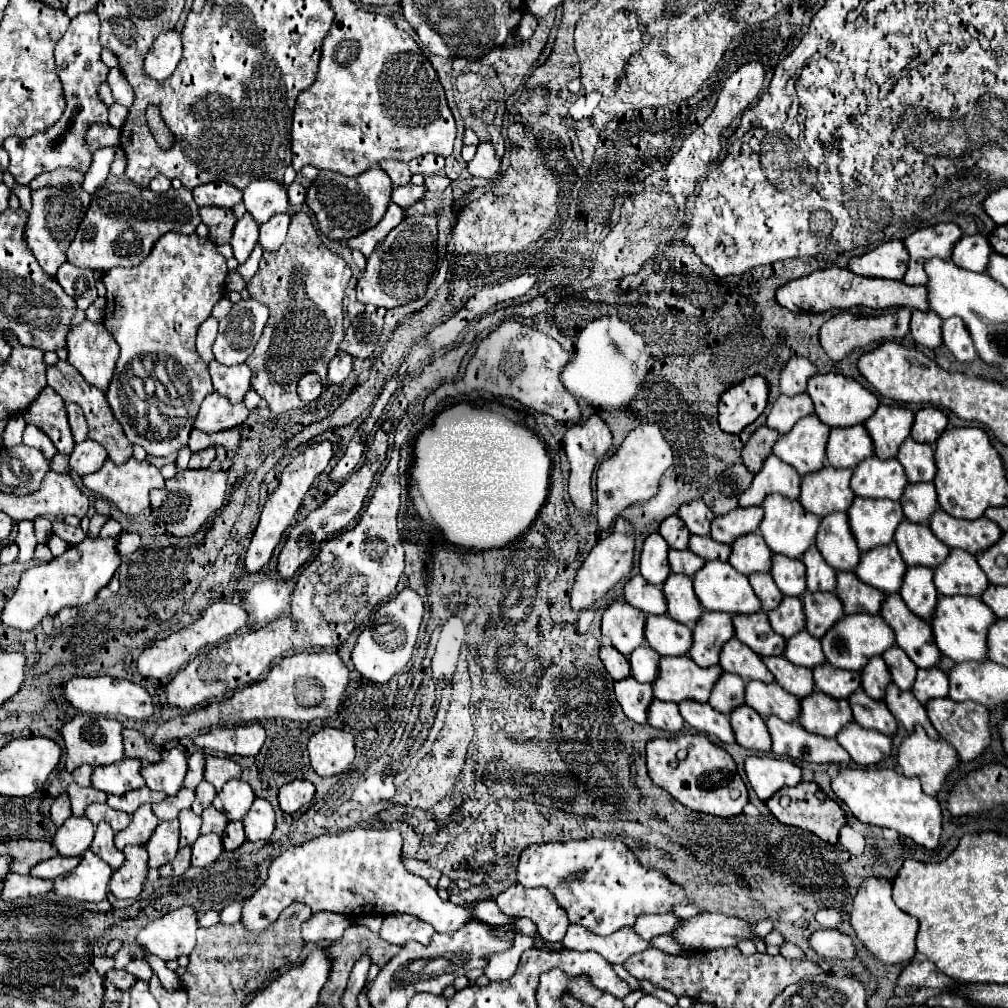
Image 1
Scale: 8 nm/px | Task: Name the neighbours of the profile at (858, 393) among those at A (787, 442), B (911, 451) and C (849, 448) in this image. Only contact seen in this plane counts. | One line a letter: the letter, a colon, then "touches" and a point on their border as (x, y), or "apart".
A: touches (822, 421)
B: apart
C: touches (848, 427)

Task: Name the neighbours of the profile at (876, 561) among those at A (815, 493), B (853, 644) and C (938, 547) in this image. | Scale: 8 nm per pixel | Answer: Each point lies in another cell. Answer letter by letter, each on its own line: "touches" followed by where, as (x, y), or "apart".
A: apart
B: apart
C: touches (900, 554)

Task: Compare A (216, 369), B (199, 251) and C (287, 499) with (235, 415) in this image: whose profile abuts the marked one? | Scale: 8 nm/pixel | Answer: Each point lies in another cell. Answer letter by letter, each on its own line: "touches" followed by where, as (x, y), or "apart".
A: touches (227, 397)
B: touches (199, 407)
C: apart

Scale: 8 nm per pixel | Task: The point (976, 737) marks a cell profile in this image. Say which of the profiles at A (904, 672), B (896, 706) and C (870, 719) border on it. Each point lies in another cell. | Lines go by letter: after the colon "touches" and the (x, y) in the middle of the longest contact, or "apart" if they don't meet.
A: apart
B: touches (932, 723)
C: apart

